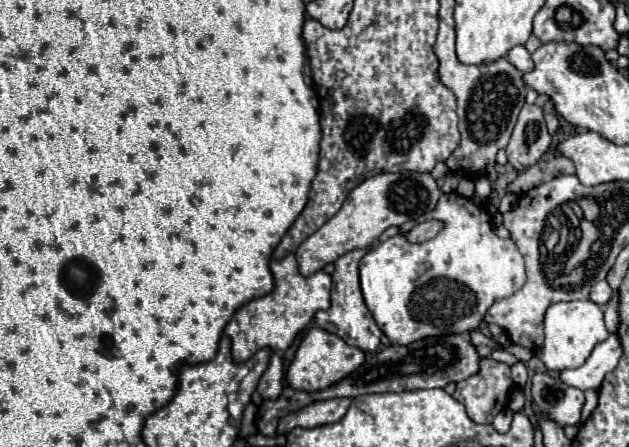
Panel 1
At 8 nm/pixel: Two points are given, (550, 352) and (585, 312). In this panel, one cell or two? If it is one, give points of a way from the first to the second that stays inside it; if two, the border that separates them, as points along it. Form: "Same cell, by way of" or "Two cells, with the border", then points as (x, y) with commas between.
Same cell, by way of (549, 346)

